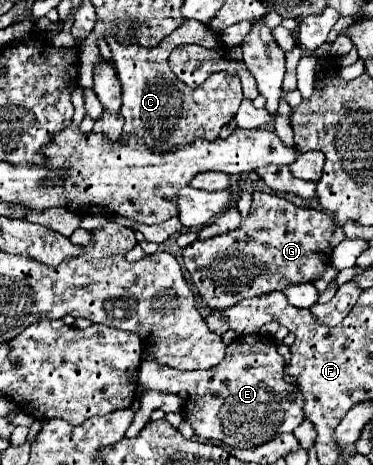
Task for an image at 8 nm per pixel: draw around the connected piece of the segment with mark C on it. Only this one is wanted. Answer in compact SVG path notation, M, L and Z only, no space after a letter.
M130 30L132 42L122 44L114 34L106 34L106 42L112 50L112 60L122 82L122 108L124 132L122 140L128 140L130 134L136 134L148 142L148 148L156 152L168 152L170 148L180 148L192 140L216 140L220 128L228 124L242 102L240 80L228 72L214 72L202 86L188 88L180 82L168 66L166 56L158 56L150 48L136 44L136 34Z

